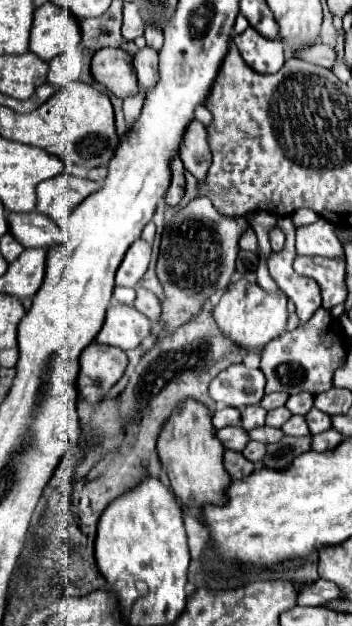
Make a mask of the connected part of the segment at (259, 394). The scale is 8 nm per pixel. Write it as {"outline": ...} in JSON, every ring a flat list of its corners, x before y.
{"outline":[[243,363,227,367,221,371,209,387,209,393,215,401,245,409,247,405,257,405,263,399,265,389,265,375,261,369,249,369]]}

